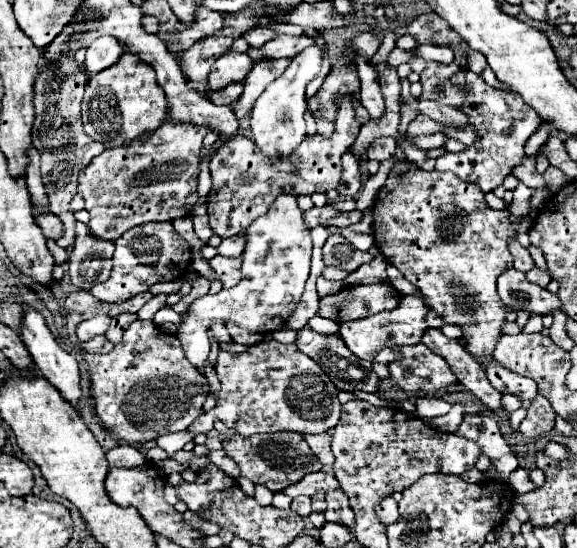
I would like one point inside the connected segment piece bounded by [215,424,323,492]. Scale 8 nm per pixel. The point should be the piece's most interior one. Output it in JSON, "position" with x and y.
{"position":[280,459]}

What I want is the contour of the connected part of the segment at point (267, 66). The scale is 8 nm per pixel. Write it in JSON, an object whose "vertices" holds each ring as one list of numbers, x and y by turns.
{"vertices":[[263,58,263,60,253,64,251,72,245,78,245,90,233,106,237,118,243,118,245,114,249,114,249,110,253,108,253,102,259,98,261,90,265,90,265,86,269,82,279,78,285,72,285,66,289,66,289,62,291,62,289,58,279,58,279,60]]}

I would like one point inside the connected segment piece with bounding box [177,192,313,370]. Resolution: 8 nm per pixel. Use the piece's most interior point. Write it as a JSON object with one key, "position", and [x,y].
{"position":[276,258]}

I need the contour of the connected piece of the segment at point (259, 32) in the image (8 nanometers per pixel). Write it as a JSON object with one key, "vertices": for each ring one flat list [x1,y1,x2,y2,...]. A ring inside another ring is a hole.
{"vertices":[[251,28,243,34,243,38,253,46,253,48,261,48,269,38,275,38,273,32,267,32,267,28]]}

